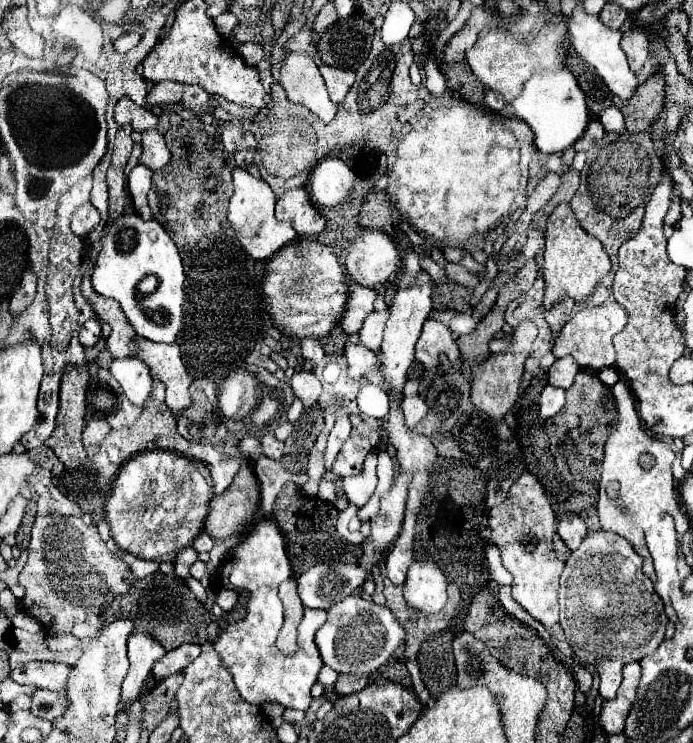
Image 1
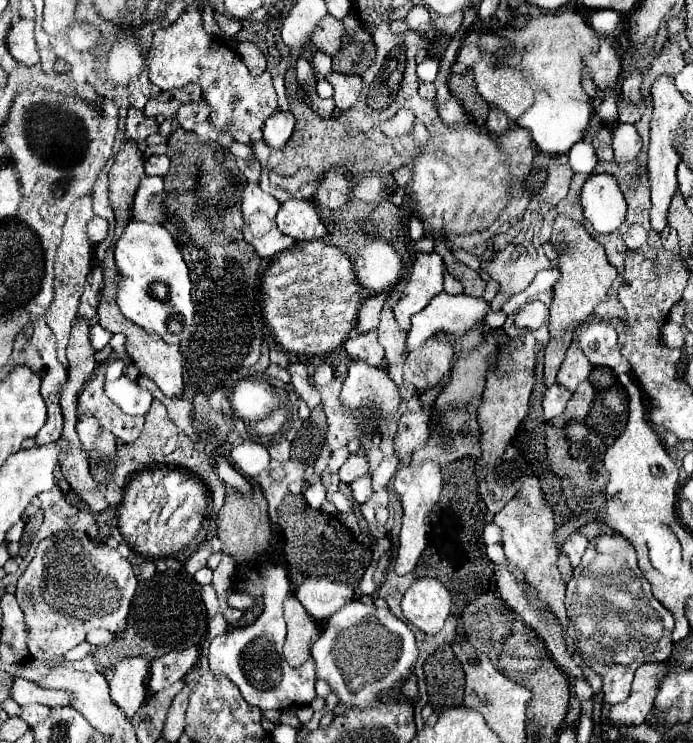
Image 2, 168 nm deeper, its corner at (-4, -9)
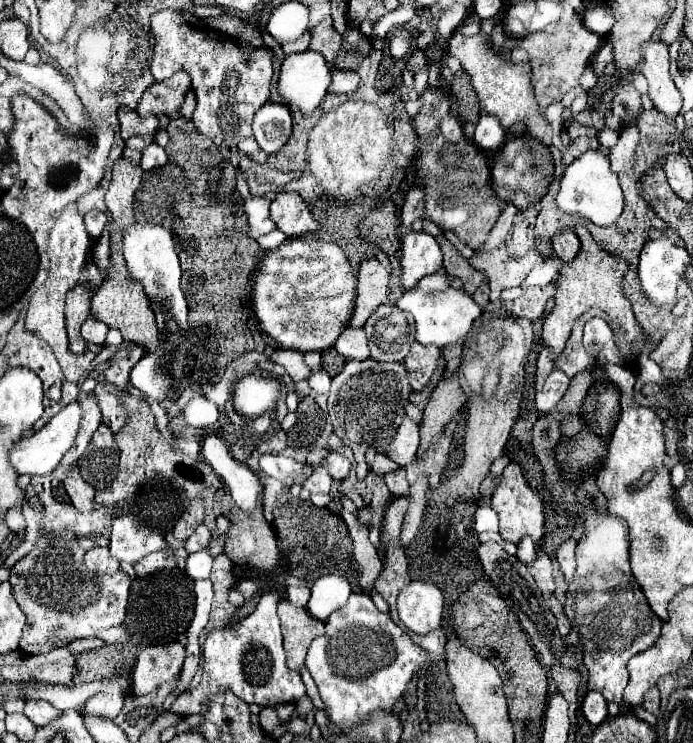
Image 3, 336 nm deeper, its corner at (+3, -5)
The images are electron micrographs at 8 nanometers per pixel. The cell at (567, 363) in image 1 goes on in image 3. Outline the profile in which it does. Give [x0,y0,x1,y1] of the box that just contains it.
[555,309,605,379]

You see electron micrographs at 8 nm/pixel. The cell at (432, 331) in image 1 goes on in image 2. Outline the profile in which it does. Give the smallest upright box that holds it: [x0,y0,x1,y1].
[404,339,454,391]

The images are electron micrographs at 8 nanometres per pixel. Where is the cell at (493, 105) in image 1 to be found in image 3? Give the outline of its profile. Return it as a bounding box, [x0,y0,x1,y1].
[473,113,505,151]

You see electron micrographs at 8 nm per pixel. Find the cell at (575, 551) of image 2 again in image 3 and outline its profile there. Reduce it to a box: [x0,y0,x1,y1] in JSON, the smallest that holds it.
[557,539,577,581]

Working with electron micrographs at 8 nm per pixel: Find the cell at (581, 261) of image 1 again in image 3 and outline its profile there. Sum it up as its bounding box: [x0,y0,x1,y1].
[543,223,643,357]

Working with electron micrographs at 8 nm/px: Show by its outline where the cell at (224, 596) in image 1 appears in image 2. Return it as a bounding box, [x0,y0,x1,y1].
[228,591,254,609]

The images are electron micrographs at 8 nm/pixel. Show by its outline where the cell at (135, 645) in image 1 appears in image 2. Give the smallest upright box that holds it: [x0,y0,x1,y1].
[110,657,150,717]

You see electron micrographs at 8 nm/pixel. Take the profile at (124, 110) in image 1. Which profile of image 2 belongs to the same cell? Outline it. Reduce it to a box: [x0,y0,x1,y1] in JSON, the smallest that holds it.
[126,109,158,141]

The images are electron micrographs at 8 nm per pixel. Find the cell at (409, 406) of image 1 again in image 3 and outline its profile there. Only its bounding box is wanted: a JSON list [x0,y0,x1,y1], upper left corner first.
[387,417,419,467]

